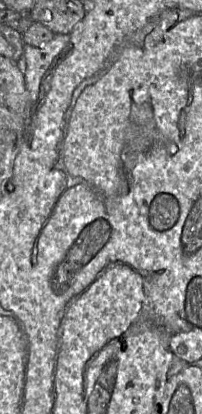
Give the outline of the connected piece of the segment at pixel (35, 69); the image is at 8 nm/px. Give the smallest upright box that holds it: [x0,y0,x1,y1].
[17,34,69,109]

